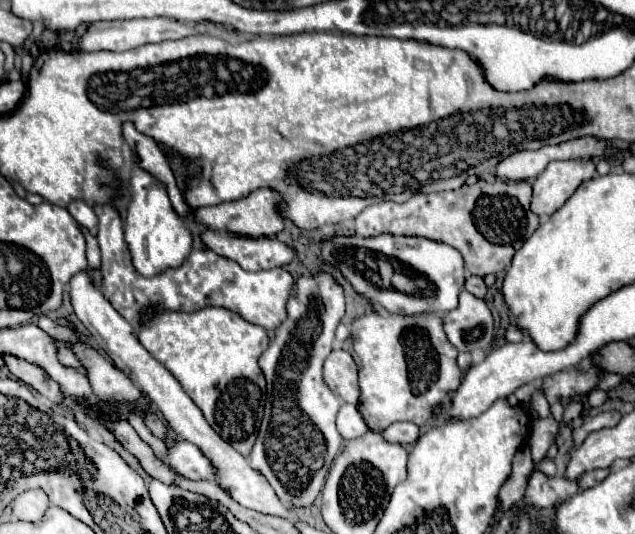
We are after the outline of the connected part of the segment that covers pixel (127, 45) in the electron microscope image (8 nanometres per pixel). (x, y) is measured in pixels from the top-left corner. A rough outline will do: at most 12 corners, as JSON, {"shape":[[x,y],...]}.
{"shape":[[170,18],[92,22],[82,52],[130,50],[202,34]]}

